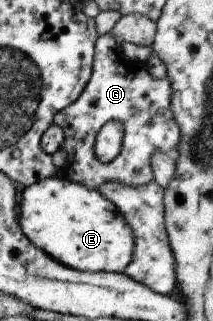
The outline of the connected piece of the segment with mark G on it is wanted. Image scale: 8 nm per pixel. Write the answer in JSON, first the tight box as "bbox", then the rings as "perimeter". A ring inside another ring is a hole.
{"bbox":[54,33,180,189],"perimeter":[[[111,33],[99,36],[94,45],[94,60],[92,74],[81,92],[81,95],[71,105],[55,115],[54,124],[59,126],[65,134],[63,148],[67,151],[66,162],[63,165],[65,177],[75,183],[97,189],[105,182],[119,182],[130,186],[140,186],[153,180],[151,159],[155,150],[174,153],[180,142],[180,129],[170,111],[171,86],[167,76],[153,77],[138,60],[131,60],[124,56],[120,49],[121,43],[115,40]],[[111,120],[122,123],[124,136],[119,155],[109,163],[101,163],[96,156],[96,135],[99,130]]]}

